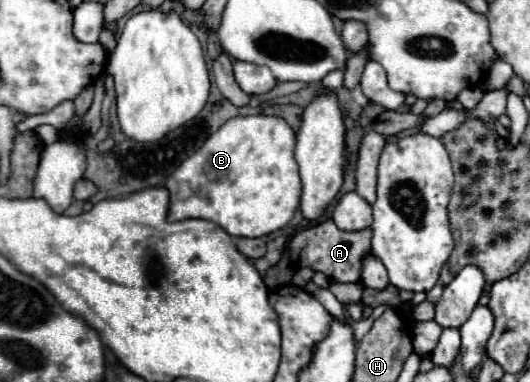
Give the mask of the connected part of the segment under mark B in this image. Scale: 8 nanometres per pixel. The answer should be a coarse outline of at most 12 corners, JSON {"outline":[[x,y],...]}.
{"outline":[[227,120],[167,178],[169,220],[265,236],[299,208],[295,132]]}

